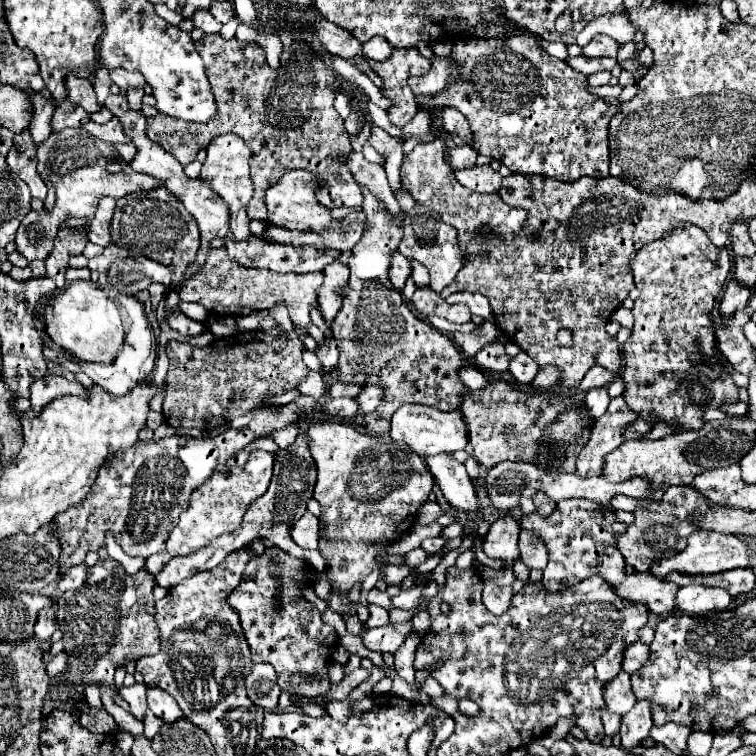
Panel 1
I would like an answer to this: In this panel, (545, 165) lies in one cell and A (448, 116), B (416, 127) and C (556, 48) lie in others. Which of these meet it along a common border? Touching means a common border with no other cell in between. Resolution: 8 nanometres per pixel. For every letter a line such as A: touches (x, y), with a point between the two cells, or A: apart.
A: touches (462, 115)
B: touches (425, 108)
C: touches (547, 52)

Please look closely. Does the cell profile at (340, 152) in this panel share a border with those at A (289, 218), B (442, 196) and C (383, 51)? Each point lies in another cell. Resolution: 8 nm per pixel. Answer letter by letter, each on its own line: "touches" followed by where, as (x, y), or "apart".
A: touches (316, 187)
B: apart
C: apart

